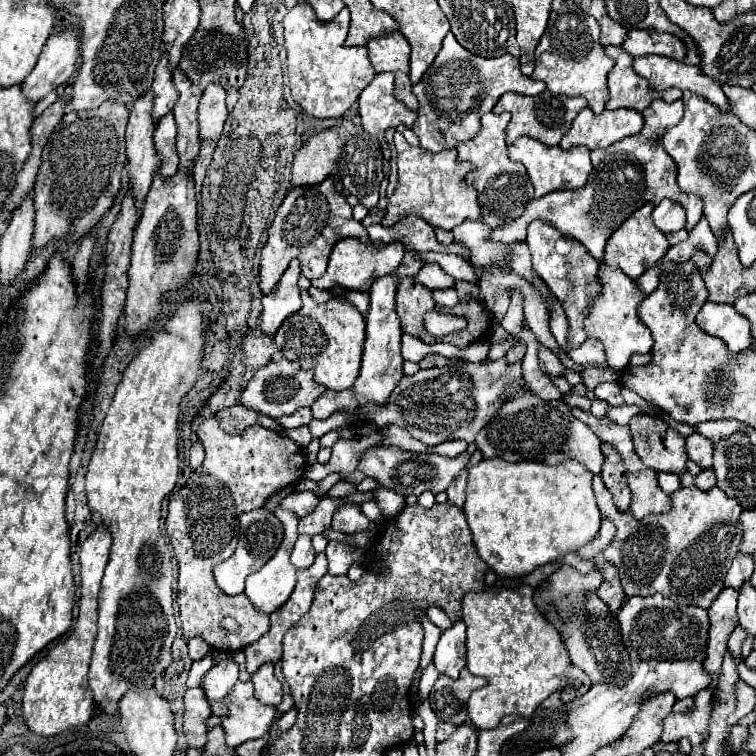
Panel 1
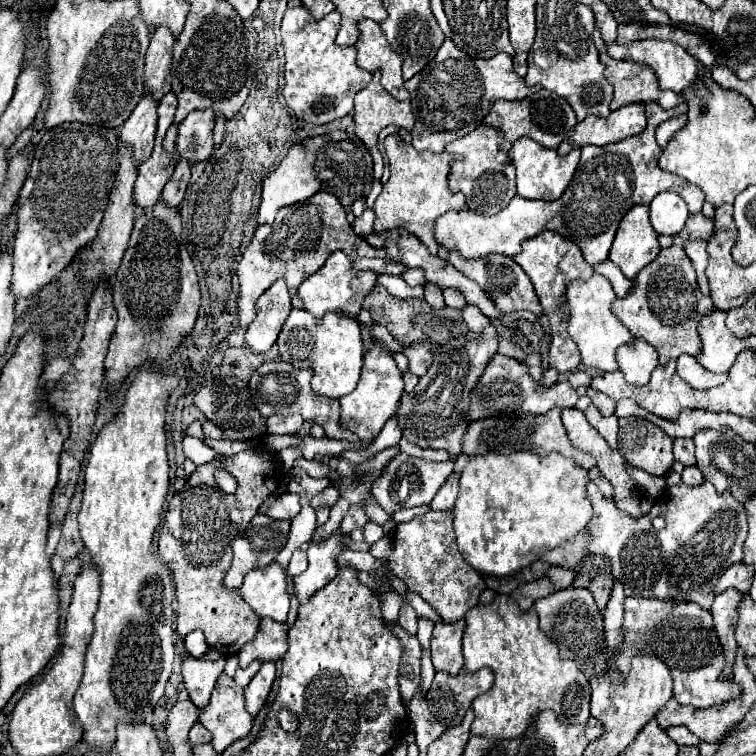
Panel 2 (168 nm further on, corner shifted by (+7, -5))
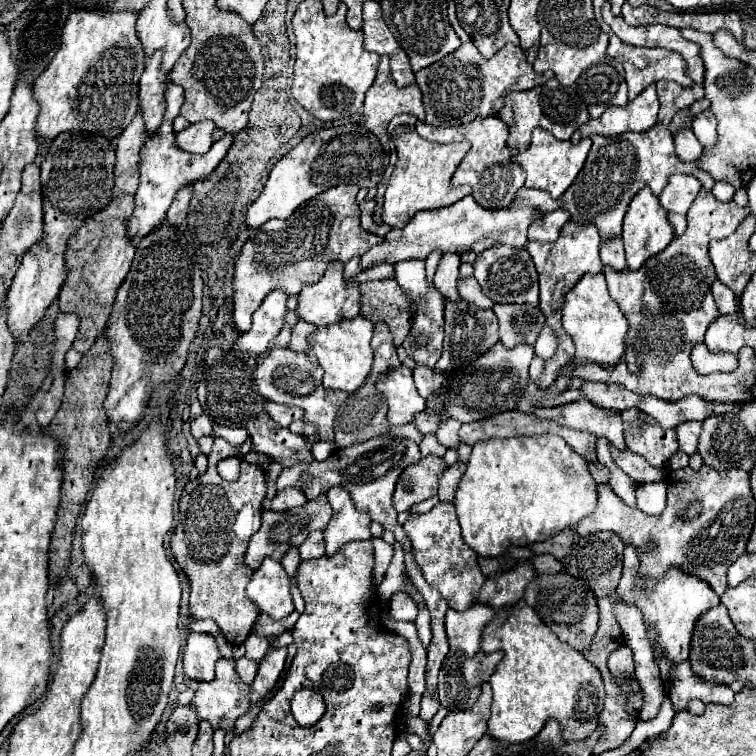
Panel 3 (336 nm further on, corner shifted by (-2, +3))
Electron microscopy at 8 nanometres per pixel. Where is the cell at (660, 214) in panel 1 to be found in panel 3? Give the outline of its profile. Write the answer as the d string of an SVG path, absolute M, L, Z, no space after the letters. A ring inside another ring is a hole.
M674 174L666 188L660 194L660 204L668 210L668 212L678 212L678 214L686 214L692 200L696 198L696 194L700 192L700 182L690 176L690 174Z

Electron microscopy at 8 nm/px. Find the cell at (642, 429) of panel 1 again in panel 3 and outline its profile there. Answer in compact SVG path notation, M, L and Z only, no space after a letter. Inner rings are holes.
M628 408L620 416L624 422L628 450L644 456L652 466L664 468L668 458L678 450L676 432L660 428L648 414L638 408Z

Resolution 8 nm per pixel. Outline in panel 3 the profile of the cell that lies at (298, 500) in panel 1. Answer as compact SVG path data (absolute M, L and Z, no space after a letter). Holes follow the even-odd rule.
M286 488L282 492L276 492L270 508L274 512L286 512L286 510L292 510L292 508L304 506L304 504L306 504L306 496L298 488Z

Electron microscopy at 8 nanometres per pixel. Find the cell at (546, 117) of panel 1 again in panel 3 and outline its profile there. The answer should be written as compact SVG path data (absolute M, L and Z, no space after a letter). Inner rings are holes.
M556 78L548 80L546 84L542 86L536 86L532 90L526 90L526 92L510 92L506 96L506 104L504 108L498 112L498 116L508 124L510 128L510 138L508 138L508 146L518 150L518 152L524 152L528 146L530 146L530 138L532 138L532 130L538 126L538 128L544 128L548 130L550 134L554 134L558 140L570 140L570 136L582 126L588 122L588 108L586 104L580 100L580 96L568 88L568 86L562 86Z

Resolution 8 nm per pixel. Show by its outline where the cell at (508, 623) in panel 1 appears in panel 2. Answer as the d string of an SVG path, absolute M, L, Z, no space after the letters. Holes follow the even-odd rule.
M497 594L487 606L475 606L465 614L465 634L463 634L463 658L467 672L477 672L481 668L491 668L495 674L493 686L477 696L471 704L475 720L471 724L471 734L491 736L491 738L519 738L527 726L529 718L541 710L557 712L561 722L585 724L589 718L589 682L575 662L559 658L559 650L551 638L539 628L537 612L523 612L517 602L507 594Z

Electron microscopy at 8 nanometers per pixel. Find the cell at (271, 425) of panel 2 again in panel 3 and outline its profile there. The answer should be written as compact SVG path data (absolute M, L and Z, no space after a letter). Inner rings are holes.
M266 400L264 410L266 410L266 414L268 414L274 422L278 422L280 426L290 426L290 422L302 420L300 408L294 408L294 406L284 406L284 404L276 404L276 402Z

